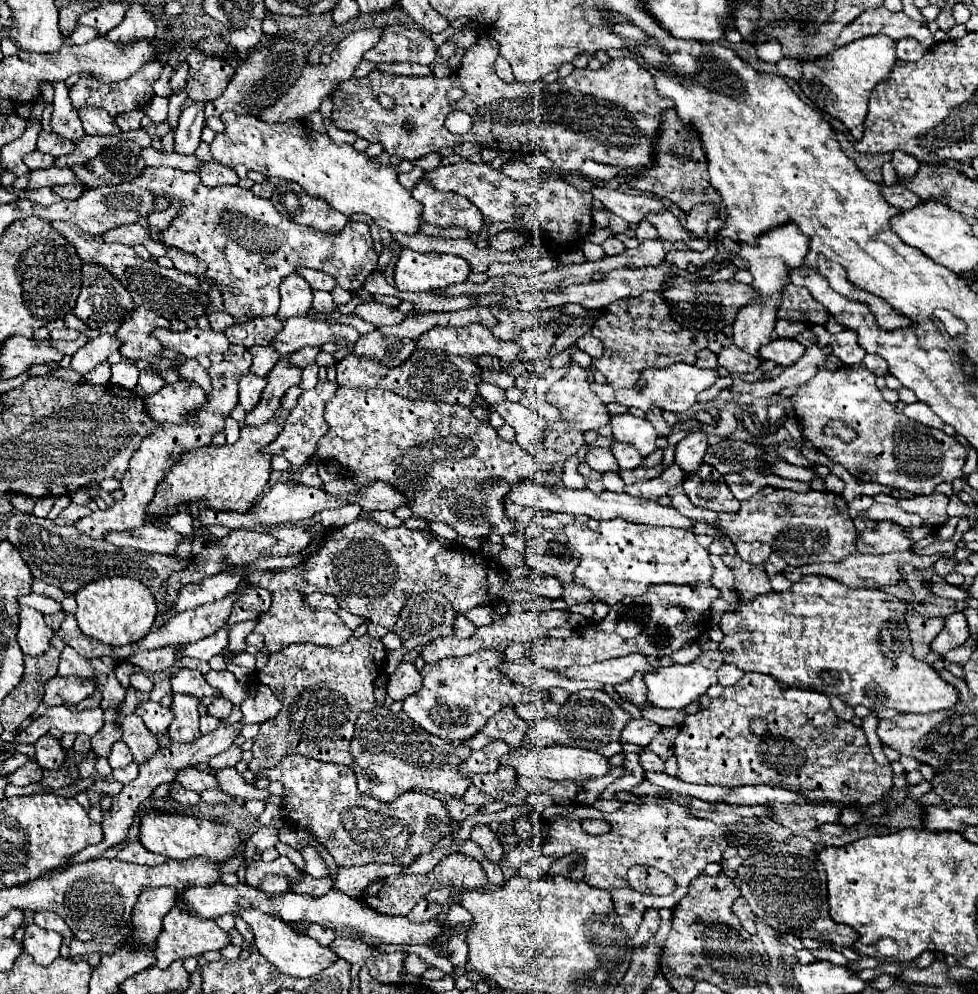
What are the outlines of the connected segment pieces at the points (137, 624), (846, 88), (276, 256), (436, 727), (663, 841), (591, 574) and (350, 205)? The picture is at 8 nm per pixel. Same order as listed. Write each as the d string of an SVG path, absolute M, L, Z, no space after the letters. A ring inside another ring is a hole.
M128 576L96 580L76 592L74 598L78 604L76 620L80 630L108 646L126 646L142 640L154 626L158 612L152 592L142 582Z
M884 34L860 38L842 48L836 48L822 58L804 62L798 86L810 102L814 102L822 112L838 118L850 130L850 134L860 140L864 136L864 114L868 112L870 92L876 82L884 80L892 72L892 66L896 62L894 48L896 42Z
M148 168L140 178L134 180L134 184L152 190L156 196L168 196L182 200L182 212L172 220L172 224L160 234L164 246L180 248L182 252L194 254L196 258L204 260L208 264L206 278L214 280L214 284L224 292L224 310L232 314L238 322L244 322L242 318L246 312L252 312L254 316L272 316L276 314L280 306L280 294L278 286L284 276L296 272L298 268L314 268L322 270L336 278L336 282L348 290L358 292L364 288L366 278L376 270L378 254L374 252L374 242L368 230L368 224L364 222L348 222L342 232L328 234L320 230L312 230L308 226L296 224L290 218L284 218L276 212L270 200L254 196L250 190L244 190L240 186L216 186L208 188L200 182L200 176L194 172L174 170L174 168Z
M480 650L462 658L446 658L436 664L426 664L420 670L422 688L404 698L402 710L428 734L434 734L454 746L464 744L464 740L478 734L478 730L486 724L492 714L496 714L504 706L518 706L524 702L542 702L550 700L550 692L542 696L534 694L528 686L514 684L508 676L504 676L498 666L506 660L504 652L498 650Z
M640 786L638 798L640 804L628 802L624 808L614 813L600 812L594 806L580 806L580 804L553 805L542 812L537 822L536 829L541 830L538 836L545 840L542 844L544 855L553 859L568 856L568 854L580 854L586 862L586 876L584 880L594 886L608 890L614 900L614 908L622 920L622 926L628 932L636 932L642 916L648 908L674 908L676 902L688 892L688 884L692 878L700 876L704 866L710 862L722 860L722 850L728 846L724 826L716 826L710 820L694 818L686 806L680 806L678 802L670 798L656 798L658 790L652 790L652 786ZM586 818L598 818L606 820L610 824L608 834L590 836L582 830L582 820ZM644 864L654 866L656 870L662 870L676 882L676 890L670 896L646 896L636 892L626 878L626 872L630 866Z
M614 518L600 522L598 530L590 530L586 524L568 524L564 528L564 534L580 554L580 564L576 566L574 582L590 588L594 598L608 606L614 606L626 596L644 594L650 584L692 584L692 582L706 582L712 578L714 568L708 558L708 552L696 542L690 530L658 528L658 526L654 528L654 526L632 524L632 522L624 522L622 518Z
M224 112L222 122L226 130L216 134L210 144L216 162L230 168L244 164L248 170L256 170L268 178L298 182L310 196L324 198L338 212L346 216L368 214L380 228L392 234L416 234L422 226L422 204L398 182L396 168L374 162L350 144L336 146L328 134L304 128L304 122L268 126L254 116L238 116L232 112Z

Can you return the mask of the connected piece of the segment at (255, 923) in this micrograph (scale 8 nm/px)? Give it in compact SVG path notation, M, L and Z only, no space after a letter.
M240 910L238 916L244 922L248 922L248 926L252 928L256 950L284 974L298 976L298 978L314 976L338 960L330 948L324 948L318 942L312 942L312 938L308 938L308 936L296 934L296 930L292 930L284 920L280 920L276 916L262 914L258 910Z

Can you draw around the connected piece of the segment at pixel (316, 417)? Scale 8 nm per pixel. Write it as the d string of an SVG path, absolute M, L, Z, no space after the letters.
M320 380L316 384L316 388L312 390L304 390L302 396L298 398L298 406L290 412L284 429L278 434L278 438L274 442L270 442L266 448L262 448L262 454L276 454L276 456L284 456L292 466L302 466L306 464L306 460L310 456L316 454L318 448L318 440L328 432L328 424L324 420L324 406L326 402L336 394L338 390L338 382L332 380Z

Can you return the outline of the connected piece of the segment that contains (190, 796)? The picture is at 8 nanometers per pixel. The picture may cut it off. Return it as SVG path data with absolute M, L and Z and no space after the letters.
M174 782L174 788L170 790L170 798L174 798L180 804L196 804L196 798L200 798L196 792L184 790L178 782Z

